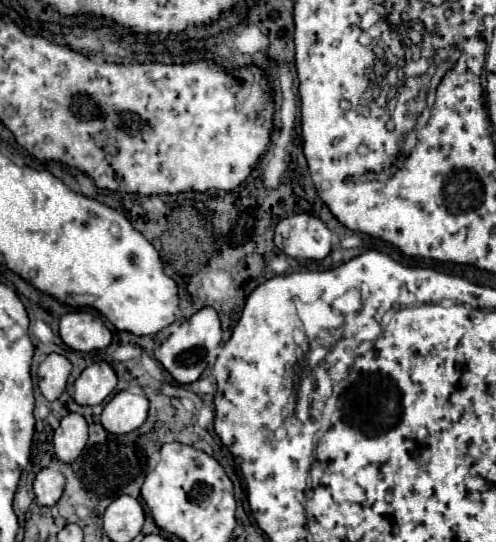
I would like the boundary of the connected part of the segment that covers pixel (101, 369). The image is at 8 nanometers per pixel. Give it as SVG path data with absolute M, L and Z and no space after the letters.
M106 361L86 367L74 383L74 401L78 405L100 405L116 387L116 373Z

